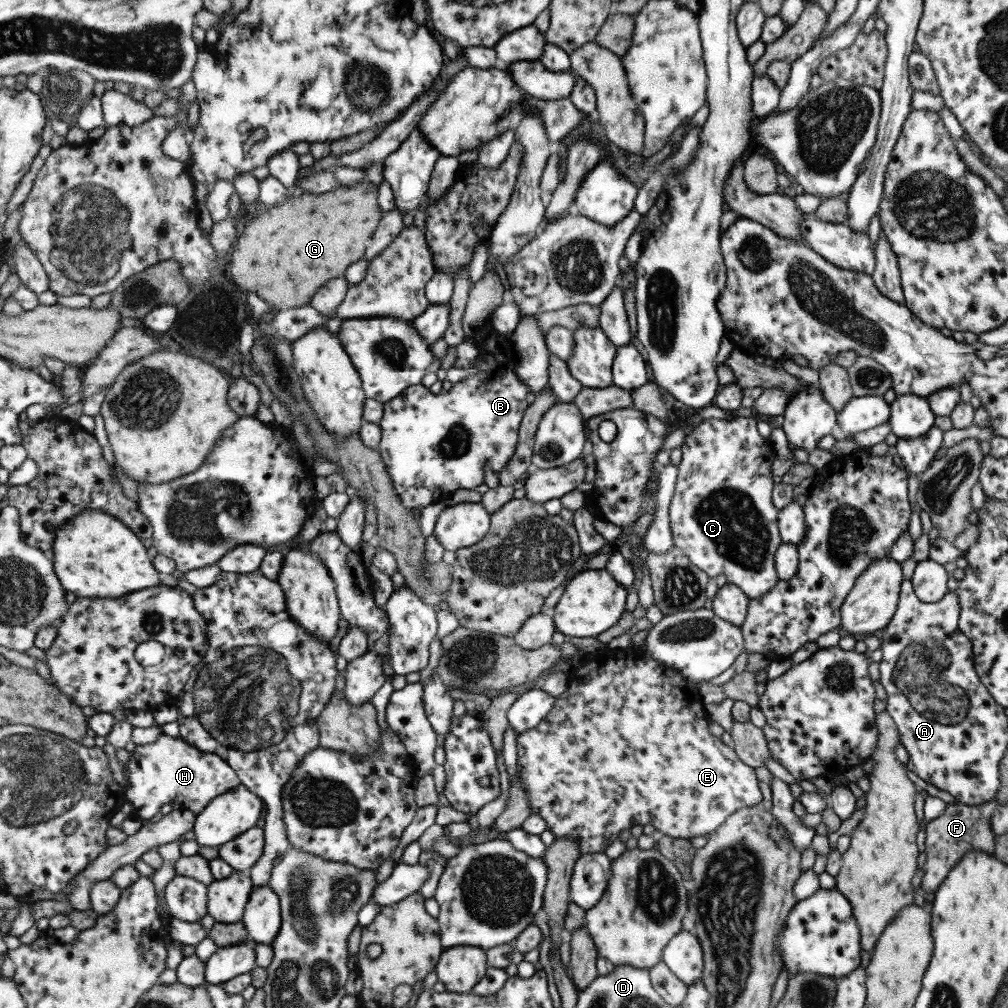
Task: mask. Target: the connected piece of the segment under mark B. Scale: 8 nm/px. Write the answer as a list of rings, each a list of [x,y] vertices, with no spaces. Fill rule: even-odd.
[[[491,319],[485,321],[472,337],[482,352],[482,362],[477,363],[480,372],[475,376],[453,383],[449,392],[444,394],[433,394],[429,387],[423,385],[410,386],[399,397],[384,404],[384,417],[380,424],[383,441],[379,452],[393,479],[396,493],[411,510],[421,510],[443,501],[455,490],[481,486],[485,482],[487,468],[500,474],[516,453],[520,422],[529,405],[528,390],[515,373],[515,353],[508,336],[498,335],[491,324]]]

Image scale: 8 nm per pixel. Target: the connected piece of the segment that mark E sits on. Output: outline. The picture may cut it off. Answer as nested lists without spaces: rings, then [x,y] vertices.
[[[617,649],[611,651],[607,664],[599,664],[593,670],[591,684],[589,676],[575,676],[566,682],[566,688],[561,695],[555,698],[552,709],[534,728],[517,735],[516,764],[517,772],[522,778],[527,801],[532,811],[540,816],[546,824],[546,829],[553,833],[555,839],[571,837],[580,850],[580,855],[603,853],[605,847],[615,840],[620,830],[628,829],[632,824],[651,824],[657,835],[663,834],[671,838],[690,839],[694,836],[707,835],[725,822],[736,810],[744,806],[760,804],[762,796],[757,786],[758,780],[750,766],[740,761],[735,751],[729,745],[723,744],[720,737],[711,735],[707,729],[709,721],[703,713],[703,702],[696,689],[692,689],[687,680],[681,678],[667,678],[665,668],[655,660],[641,654],[622,653]]]

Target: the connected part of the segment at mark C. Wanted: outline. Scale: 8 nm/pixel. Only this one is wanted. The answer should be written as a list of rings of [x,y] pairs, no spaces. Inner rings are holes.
[[[739,412],[733,414],[731,419],[715,419],[707,418],[701,420],[699,425],[695,427],[687,436],[685,436],[683,444],[681,444],[681,460],[676,466],[676,481],[674,489],[670,496],[668,504],[668,523],[672,534],[673,545],[681,549],[681,552],[692,562],[699,570],[702,570],[709,578],[715,578],[719,574],[725,575],[725,580],[730,585],[737,585],[745,596],[749,599],[762,597],[766,590],[778,581],[776,570],[774,569],[774,552],[781,544],[777,526],[778,509],[771,503],[771,462],[776,458],[776,455],[771,450],[767,438],[763,438],[756,429],[757,420],[754,419],[754,413]]]

